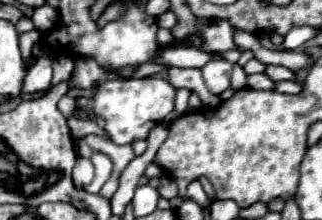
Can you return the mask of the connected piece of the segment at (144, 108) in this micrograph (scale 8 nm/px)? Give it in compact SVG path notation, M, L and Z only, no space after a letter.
M145 77L145 79L111 79L101 81L99 89L93 97L93 113L105 121L105 131L113 143L125 145L135 139L145 139L149 129L165 119L167 113L173 111L175 87L161 77Z

